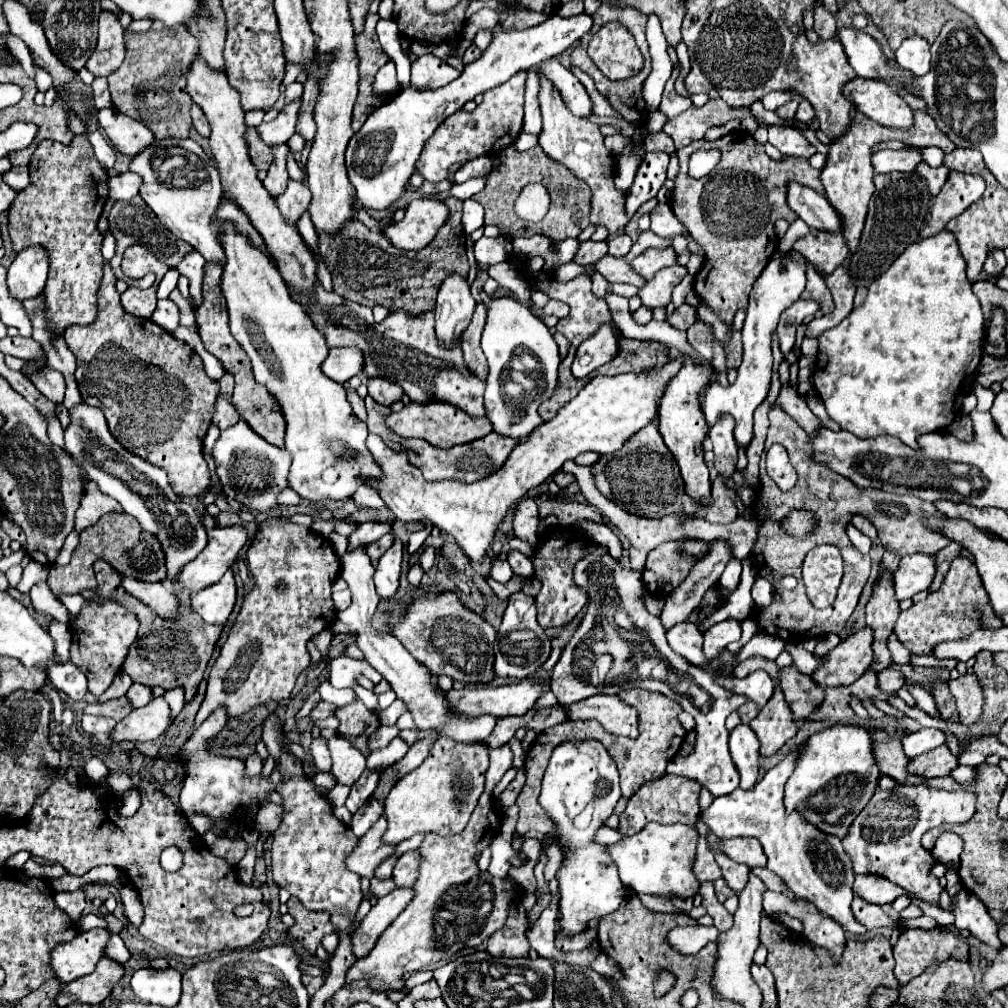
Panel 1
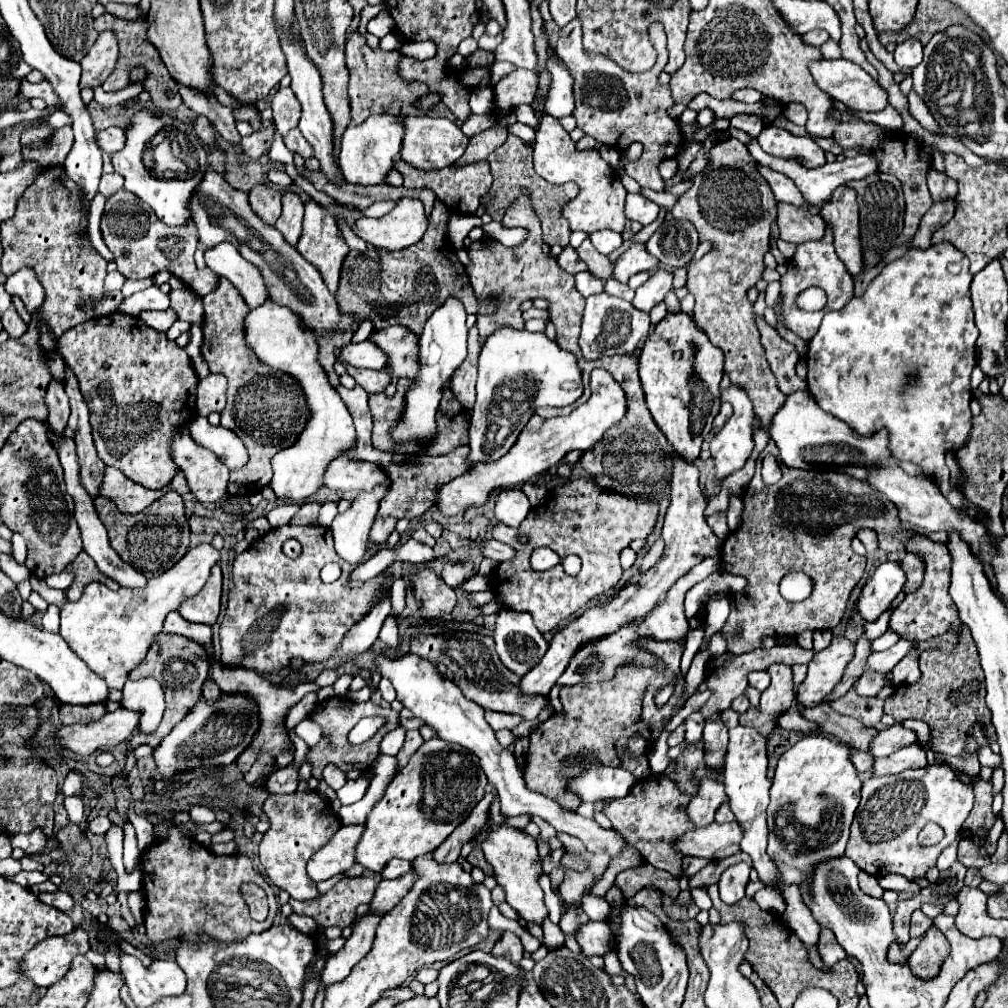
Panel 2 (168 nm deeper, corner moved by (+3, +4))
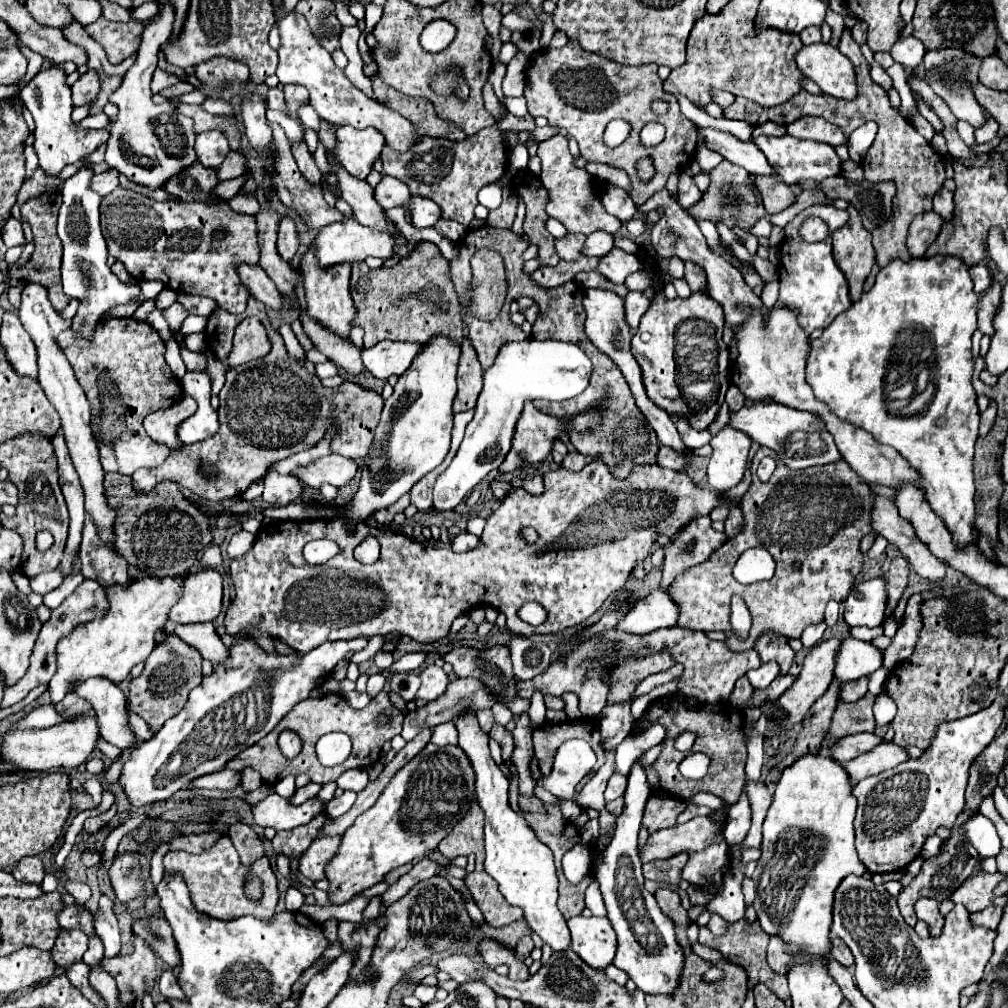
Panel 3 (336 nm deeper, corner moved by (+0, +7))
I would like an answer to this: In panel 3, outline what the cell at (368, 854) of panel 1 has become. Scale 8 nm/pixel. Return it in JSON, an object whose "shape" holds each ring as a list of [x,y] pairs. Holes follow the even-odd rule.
{"shape":[[[322,836],[312,842],[312,846],[302,854],[298,866],[300,872],[310,878],[312,882],[324,880],[326,878],[326,864],[336,856],[340,848],[342,836]]]}

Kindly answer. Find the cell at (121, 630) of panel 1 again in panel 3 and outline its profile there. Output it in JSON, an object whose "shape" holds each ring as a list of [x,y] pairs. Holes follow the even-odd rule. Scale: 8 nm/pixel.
{"shape":[[[186,574],[172,578],[142,578],[130,582],[128,586],[106,586],[104,592],[110,604],[108,612],[102,618],[78,624],[58,642],[58,670],[48,684],[52,700],[60,702],[68,692],[72,692],[72,682],[76,682],[76,678],[104,676],[116,684],[124,682],[130,670],[136,664],[144,662],[154,650],[156,634],[166,626],[172,606],[180,600],[184,592],[184,580]]]}

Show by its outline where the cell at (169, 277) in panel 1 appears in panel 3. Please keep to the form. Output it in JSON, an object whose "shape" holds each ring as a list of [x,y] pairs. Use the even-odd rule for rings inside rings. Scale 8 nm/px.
{"shape":[[[155,299],[147,300],[137,308],[132,315],[132,318],[138,321],[145,321],[148,315],[156,308]]]}

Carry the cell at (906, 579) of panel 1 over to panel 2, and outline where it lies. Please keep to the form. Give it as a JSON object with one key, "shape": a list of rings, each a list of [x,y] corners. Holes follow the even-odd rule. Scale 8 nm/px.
{"shape":[[[881,563],[859,593],[855,603],[857,613],[865,621],[877,621],[877,617],[891,605],[897,593],[901,593],[903,583],[905,573],[899,563]]]}

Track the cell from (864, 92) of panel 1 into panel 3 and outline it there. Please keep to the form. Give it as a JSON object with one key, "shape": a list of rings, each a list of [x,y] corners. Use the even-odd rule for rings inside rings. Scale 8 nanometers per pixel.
{"shape":[[[822,42],[804,46],[796,54],[796,64],[806,78],[822,88],[824,94],[842,100],[854,100],[858,96],[856,70],[838,48]]]}

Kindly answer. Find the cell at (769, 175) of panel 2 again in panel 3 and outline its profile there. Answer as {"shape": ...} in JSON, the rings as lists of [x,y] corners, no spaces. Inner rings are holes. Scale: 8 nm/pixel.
{"shape":[[[702,128],[700,130],[706,138],[706,146],[718,154],[722,154],[726,160],[730,160],[736,166],[742,166],[750,174],[758,176],[774,176],[776,172],[764,158],[764,154],[756,148],[752,142],[742,142],[730,134],[716,132],[712,128]]]}

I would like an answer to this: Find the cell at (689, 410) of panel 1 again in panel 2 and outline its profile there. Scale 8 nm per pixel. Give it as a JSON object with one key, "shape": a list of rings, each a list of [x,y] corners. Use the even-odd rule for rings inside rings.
{"shape":[[[683,311],[669,313],[653,325],[653,331],[641,345],[639,377],[655,423],[685,461],[695,461],[703,437],[711,431],[713,419],[719,413],[719,383],[723,379],[721,349],[709,341],[707,333],[695,325],[691,315]],[[675,351],[681,353],[679,359],[673,357]]]}

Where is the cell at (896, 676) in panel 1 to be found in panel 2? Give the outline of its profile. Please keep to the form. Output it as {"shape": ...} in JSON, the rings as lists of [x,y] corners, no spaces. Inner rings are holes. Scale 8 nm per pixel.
{"shape":[[[865,671],[855,683],[855,691],[861,697],[873,697],[883,689],[883,685],[885,685],[885,677],[883,675],[873,673],[873,671]]]}

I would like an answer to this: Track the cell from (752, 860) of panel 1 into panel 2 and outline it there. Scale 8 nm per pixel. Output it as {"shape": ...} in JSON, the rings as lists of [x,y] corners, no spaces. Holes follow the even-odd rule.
{"shape":[[[711,823],[707,827],[695,827],[677,841],[677,849],[689,857],[723,859],[739,851],[743,829],[737,823]]]}

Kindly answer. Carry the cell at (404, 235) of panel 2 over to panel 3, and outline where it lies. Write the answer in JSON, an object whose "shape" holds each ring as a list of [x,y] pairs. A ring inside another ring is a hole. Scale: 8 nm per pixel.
{"shape":[[[346,218],[342,222],[334,222],[330,226],[324,226],[320,234],[314,240],[320,266],[332,266],[340,262],[358,262],[366,256],[378,256],[378,258],[392,258],[396,254],[398,238],[392,238],[386,230],[376,230],[370,226],[364,226],[356,222],[356,218]]]}

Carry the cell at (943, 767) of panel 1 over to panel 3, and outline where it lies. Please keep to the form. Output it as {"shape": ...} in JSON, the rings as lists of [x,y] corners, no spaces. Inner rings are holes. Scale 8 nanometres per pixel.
{"shape":[[[880,744],[874,750],[870,750],[868,754],[860,754],[858,758],[850,760],[844,764],[844,768],[848,768],[848,774],[852,778],[852,784],[880,774],[892,766],[898,766],[902,762],[906,762],[910,756],[906,752],[906,748],[900,748],[896,744]]]}

